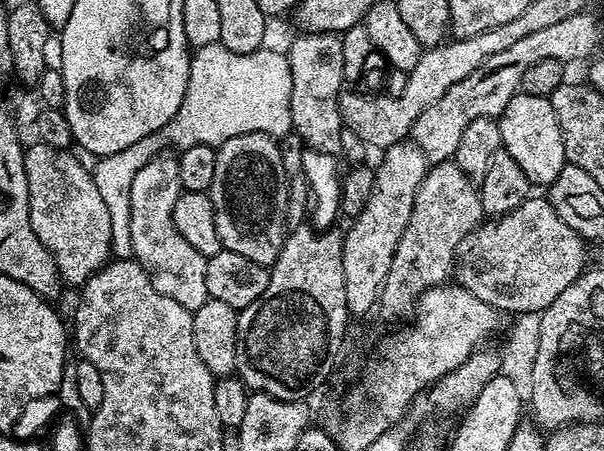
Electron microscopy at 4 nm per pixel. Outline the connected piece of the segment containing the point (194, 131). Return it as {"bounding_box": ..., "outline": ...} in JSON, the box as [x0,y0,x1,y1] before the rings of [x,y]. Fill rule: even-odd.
{"bounding_box":[92,43,292,260],"outline":[[[219,43],[195,49],[190,56],[186,98],[182,98],[178,114],[174,114],[164,131],[150,134],[142,138],[142,142],[134,142],[134,146],[118,150],[118,154],[102,156],[95,161],[92,177],[110,213],[112,256],[117,260],[133,259],[130,244],[130,182],[134,182],[134,174],[138,174],[146,162],[161,155],[160,144],[169,140],[176,150],[183,150],[195,144],[218,146],[238,134],[261,132],[277,138],[286,136],[292,131],[291,85],[287,55],[283,51],[275,52],[271,46],[250,54],[234,54]]]}

